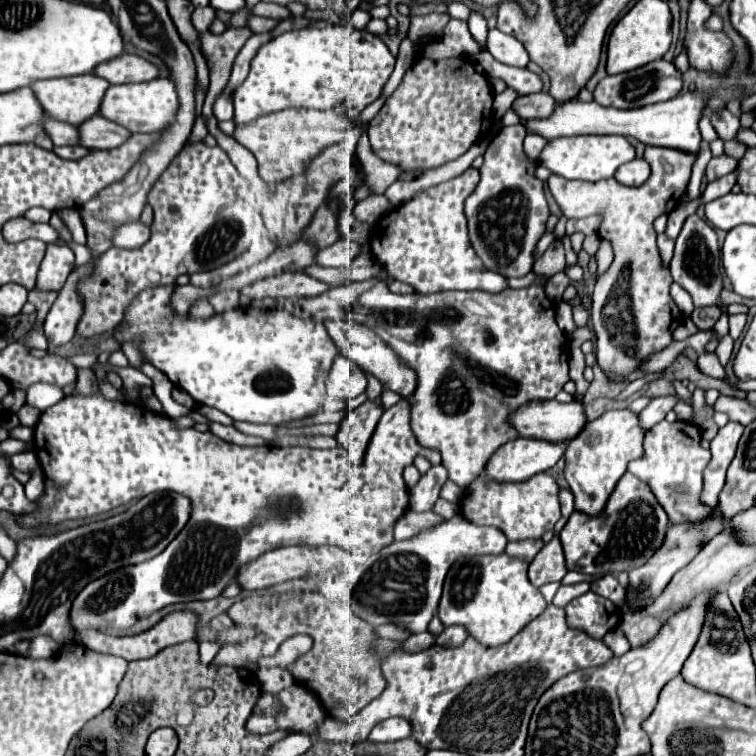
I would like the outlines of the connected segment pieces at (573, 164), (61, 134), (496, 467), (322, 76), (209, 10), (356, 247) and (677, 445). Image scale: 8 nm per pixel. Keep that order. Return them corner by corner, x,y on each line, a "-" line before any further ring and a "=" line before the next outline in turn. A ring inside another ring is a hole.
579,135
579,137
559,137
549,141
541,151
539,163
545,165
551,173
565,177
567,181
607,181
615,179
613,173
623,163
629,163
633,159
635,159
635,149
621,135
=
47,119
47,133
51,133
53,145
77,145
79,143
77,127
57,121
57,119
=
517,437
515,441
509,441
505,445
501,445
489,459
489,463
485,465
485,473
491,481
525,481
529,477
533,477
535,473
547,471
551,469
565,453
567,443
549,443
549,441
535,441
535,439
527,439
527,437
=
333,25
333,27
307,27
281,33
273,37
269,43
261,45
257,55
251,61
251,71
241,87
233,93
235,103
235,123
249,123
259,115
281,111
287,107
311,107
311,109
329,109
333,105
343,107
349,117
359,117
361,111
378,99
383,90
383,83
391,77
395,67
395,57
387,49
387,45
367,31
357,31
355,27
=
205,7
205,9
195,9
191,15
191,21
195,25
195,29
201,31
209,31
211,23
217,19
217,11
213,7
=
341,237
335,245
325,247
317,253
317,265
323,267
349,267
351,261
361,253
361,245
=
661,421
647,433
643,457
631,461
629,465
629,471
651,487
651,491
667,511
671,523
693,523
711,513
711,507
699,503
699,495
703,489
703,469
711,459
709,449
703,449
699,441
701,431
693,423

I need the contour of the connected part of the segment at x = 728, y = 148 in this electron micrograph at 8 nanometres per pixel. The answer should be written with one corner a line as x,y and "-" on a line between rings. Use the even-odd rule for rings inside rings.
731,139
731,141
725,141
725,155
733,157
733,159
737,159
737,161
743,157
745,149
747,149
747,147
745,147
743,143
735,141
735,139

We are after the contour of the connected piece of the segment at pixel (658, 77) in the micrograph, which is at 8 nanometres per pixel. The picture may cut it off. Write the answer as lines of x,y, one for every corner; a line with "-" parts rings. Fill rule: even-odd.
657,59
653,63
647,63
635,71
627,71
627,73
619,73
619,75
607,75
605,79
599,81
599,85
593,91
593,99
595,103
603,105
603,107
615,107
615,109
637,109
637,107
645,107
651,103
659,103
659,101
667,101
679,95
681,91
681,73
675,69
673,63

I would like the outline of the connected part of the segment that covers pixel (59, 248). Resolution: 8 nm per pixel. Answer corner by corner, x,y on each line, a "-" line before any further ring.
61,243
47,245
45,257
41,261
39,273
37,273
37,285
39,291
59,291
67,279
67,275
75,267
75,255
69,247

